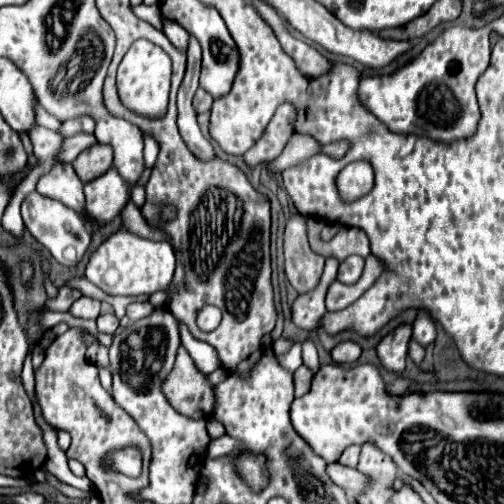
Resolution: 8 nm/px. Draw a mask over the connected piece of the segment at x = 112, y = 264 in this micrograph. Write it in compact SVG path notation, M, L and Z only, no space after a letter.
M121 228L113 232L87 262L85 276L109 296L139 296L165 290L175 272L175 254L169 242L153 242Z

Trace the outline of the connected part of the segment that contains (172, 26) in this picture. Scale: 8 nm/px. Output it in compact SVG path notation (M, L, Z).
M163 20L163 32L165 32L165 36L171 40L171 44L173 44L177 50L187 52L187 46L189 46L189 34L187 34L177 22Z

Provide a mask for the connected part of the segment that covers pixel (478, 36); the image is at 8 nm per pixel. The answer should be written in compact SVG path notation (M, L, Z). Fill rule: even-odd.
M489 24L477 30L451 26L393 74L361 78L359 98L391 132L429 136L447 144L469 138L479 122L475 82L489 66L489 34Z

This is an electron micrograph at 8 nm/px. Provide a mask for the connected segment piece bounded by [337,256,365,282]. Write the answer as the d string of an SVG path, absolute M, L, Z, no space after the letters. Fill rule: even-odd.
M349 256L347 260L343 260L343 262L341 262L337 280L339 280L339 282L343 282L343 272L363 272L363 264L365 264L365 260L363 260L361 256Z

